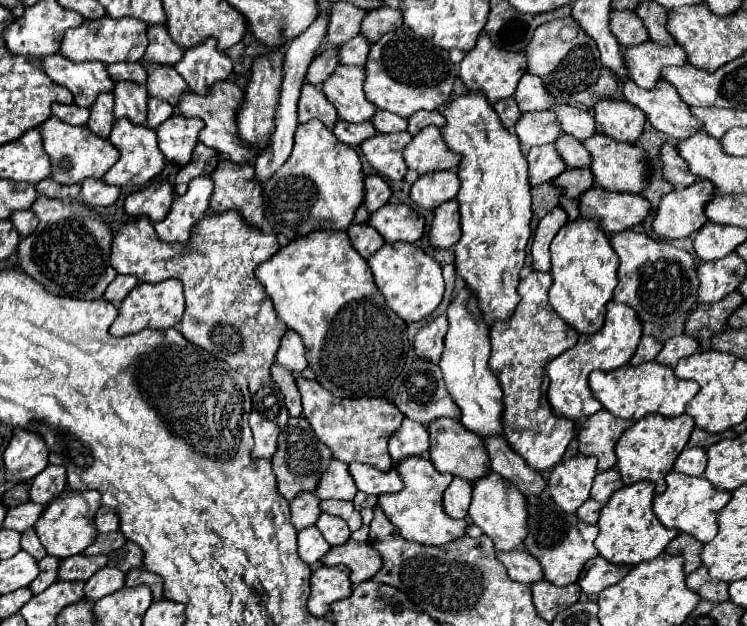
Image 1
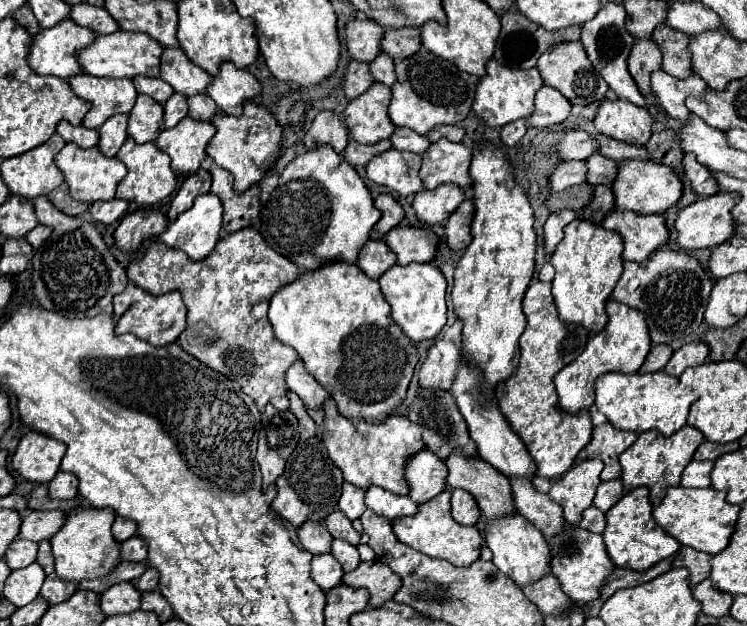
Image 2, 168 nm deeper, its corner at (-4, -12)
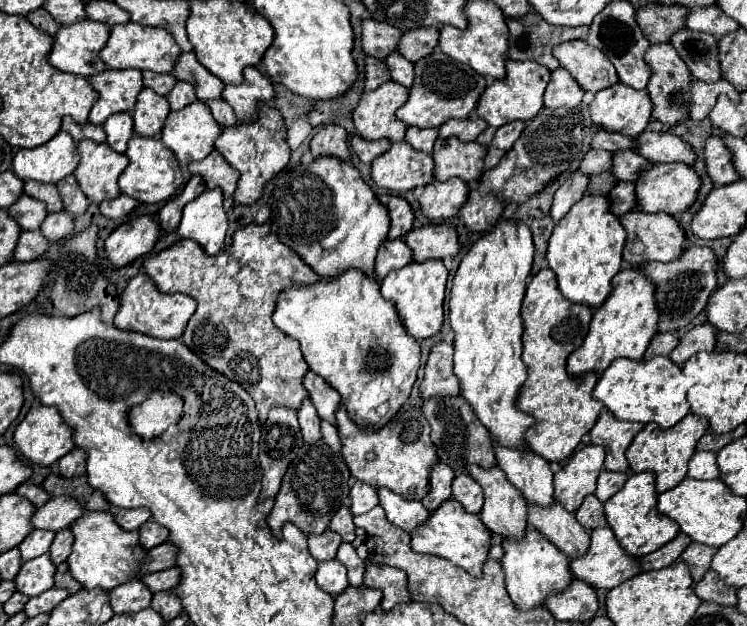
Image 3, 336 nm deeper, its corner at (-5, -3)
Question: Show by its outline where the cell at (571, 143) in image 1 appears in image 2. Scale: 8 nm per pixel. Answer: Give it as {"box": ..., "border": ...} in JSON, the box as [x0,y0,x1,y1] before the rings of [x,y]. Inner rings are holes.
{"box":[587,154,619,186],"border":[[[593,154],[589,160],[587,160],[587,166],[589,166],[589,172],[587,172],[587,182],[597,186],[597,184],[607,184],[611,186],[617,178],[617,168],[619,164],[615,160],[609,160],[601,154]]]}

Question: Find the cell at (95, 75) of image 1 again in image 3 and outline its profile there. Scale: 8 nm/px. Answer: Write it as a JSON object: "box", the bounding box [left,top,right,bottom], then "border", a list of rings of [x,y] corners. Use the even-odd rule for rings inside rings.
{"box":[88,69,142,125],"border":[[[106,69],[88,77],[90,85],[98,91],[98,101],[90,111],[90,123],[102,125],[110,115],[134,109],[136,97],[142,91],[142,71],[138,69]]]}

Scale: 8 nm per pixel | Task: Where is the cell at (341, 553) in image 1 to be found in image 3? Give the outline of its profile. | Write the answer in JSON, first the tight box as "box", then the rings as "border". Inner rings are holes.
{"box":[364,563,410,609],"border":[[[366,563],[364,585],[382,591],[382,609],[392,609],[398,603],[408,603],[410,595],[406,591],[406,573],[402,569],[392,569],[378,563]]]}

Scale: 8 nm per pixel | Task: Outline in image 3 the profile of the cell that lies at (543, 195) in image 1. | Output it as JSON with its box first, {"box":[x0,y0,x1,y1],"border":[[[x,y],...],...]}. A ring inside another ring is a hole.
{"box":[586,171,616,195],"border":[[[606,171],[606,173],[598,173],[598,175],[590,175],[590,183],[586,189],[586,195],[608,195],[608,191],[614,187],[616,177]]]}

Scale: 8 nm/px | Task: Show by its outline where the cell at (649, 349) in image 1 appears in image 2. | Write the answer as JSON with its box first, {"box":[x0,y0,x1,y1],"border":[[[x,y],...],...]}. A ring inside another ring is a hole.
{"box":[639,344,673,374],"border":[[[669,344],[653,346],[653,348],[651,348],[651,352],[647,354],[647,358],[645,358],[643,366],[639,368],[639,372],[641,372],[641,374],[645,374],[645,372],[657,372],[657,370],[663,370],[663,368],[665,368],[665,364],[669,362],[671,354],[673,354],[673,348],[671,348]]]}

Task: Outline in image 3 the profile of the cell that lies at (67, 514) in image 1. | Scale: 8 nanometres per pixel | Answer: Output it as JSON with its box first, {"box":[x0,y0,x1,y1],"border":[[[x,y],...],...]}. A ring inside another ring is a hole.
{"box":[66,509,150,591],"border":[[[116,509],[114,515],[110,511],[84,511],[84,515],[70,525],[70,531],[74,535],[74,545],[66,563],[70,567],[72,577],[80,581],[86,589],[102,587],[104,591],[110,591],[116,585],[130,581],[132,577],[140,577],[136,575],[138,571],[136,563],[142,561],[144,549],[140,547],[138,531],[134,529],[138,529],[148,519],[150,511],[146,509]]]}

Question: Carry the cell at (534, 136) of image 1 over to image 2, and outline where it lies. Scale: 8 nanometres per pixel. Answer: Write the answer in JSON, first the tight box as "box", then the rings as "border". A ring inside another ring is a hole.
{"box":[557,130,599,160],"border":[[[569,130],[557,148],[563,160],[587,160],[599,150],[597,140],[583,130]]]}

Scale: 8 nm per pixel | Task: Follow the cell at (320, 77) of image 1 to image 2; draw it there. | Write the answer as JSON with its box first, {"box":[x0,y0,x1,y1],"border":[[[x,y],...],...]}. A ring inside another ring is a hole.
{"box":[343,60,375,100],"border":[[[353,60],[353,62],[349,64],[349,68],[347,68],[347,72],[345,72],[345,86],[343,86],[345,96],[347,96],[349,100],[361,96],[373,82],[375,82],[375,80],[373,80],[373,76],[371,76],[371,72],[369,72],[369,64]]]}

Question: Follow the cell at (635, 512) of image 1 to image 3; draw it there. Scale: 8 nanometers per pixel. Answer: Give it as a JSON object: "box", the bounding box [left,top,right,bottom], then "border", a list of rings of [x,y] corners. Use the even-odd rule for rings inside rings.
{"box":[604,473,678,557],"border":[[[636,473],[630,475],[630,479],[624,483],[624,487],[604,503],[606,519],[610,529],[616,535],[616,541],[620,547],[632,555],[642,557],[648,555],[662,545],[670,543],[678,535],[678,525],[670,521],[666,515],[662,515],[656,507],[656,491],[654,491],[654,473]]]}

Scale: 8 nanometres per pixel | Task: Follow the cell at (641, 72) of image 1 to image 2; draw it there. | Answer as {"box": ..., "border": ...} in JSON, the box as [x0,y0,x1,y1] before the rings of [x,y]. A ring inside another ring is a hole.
{"box":[651,70,709,122],"border":[[[663,70],[653,72],[651,86],[653,86],[653,92],[657,94],[659,104],[665,110],[665,114],[669,114],[671,118],[675,118],[679,122],[685,122],[691,118],[691,112],[685,106],[685,100],[689,96],[701,98],[709,90],[709,86],[699,76],[679,80],[679,78],[669,76]]]}

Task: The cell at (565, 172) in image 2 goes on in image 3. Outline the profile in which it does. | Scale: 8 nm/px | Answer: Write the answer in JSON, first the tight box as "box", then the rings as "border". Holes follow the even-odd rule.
{"box":[578,149,612,175],"border":[[[590,149],[586,153],[586,157],[582,159],[580,167],[578,167],[578,173],[584,173],[584,175],[594,175],[594,173],[602,173],[602,171],[608,171],[610,165],[612,165],[612,153],[608,151],[596,151],[596,149]]]}

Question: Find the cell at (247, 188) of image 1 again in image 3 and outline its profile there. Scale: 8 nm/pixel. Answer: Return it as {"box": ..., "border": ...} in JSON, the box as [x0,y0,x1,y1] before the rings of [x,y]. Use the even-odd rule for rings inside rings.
{"box":[190,151,240,211],"border":[[[212,151],[206,159],[202,161],[194,161],[190,163],[190,173],[192,175],[202,175],[206,179],[208,187],[220,187],[224,193],[224,209],[230,211],[234,207],[234,189],[236,189],[236,181],[240,177],[238,171],[234,171],[234,167],[218,153]]]}

